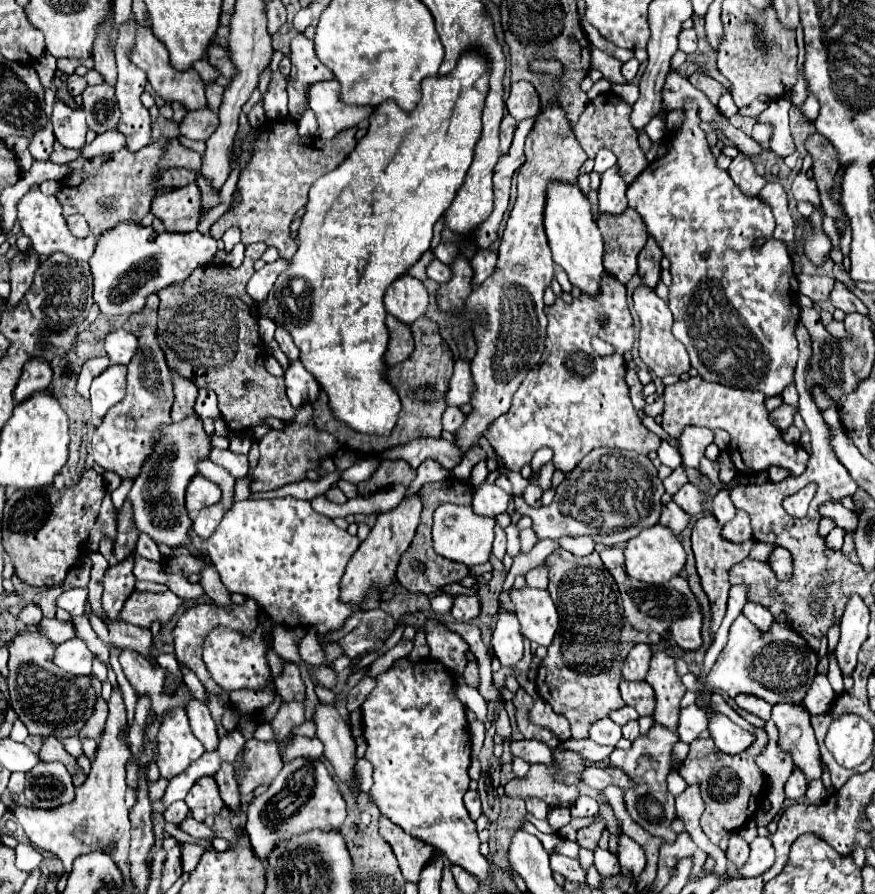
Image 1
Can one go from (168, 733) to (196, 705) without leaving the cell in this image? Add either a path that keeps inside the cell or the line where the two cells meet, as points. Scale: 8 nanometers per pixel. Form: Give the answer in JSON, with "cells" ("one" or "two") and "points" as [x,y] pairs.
{"cells":"two","points":[[184,708],[191,725],[191,730],[201,741],[201,744],[203,744],[204,751]]}

